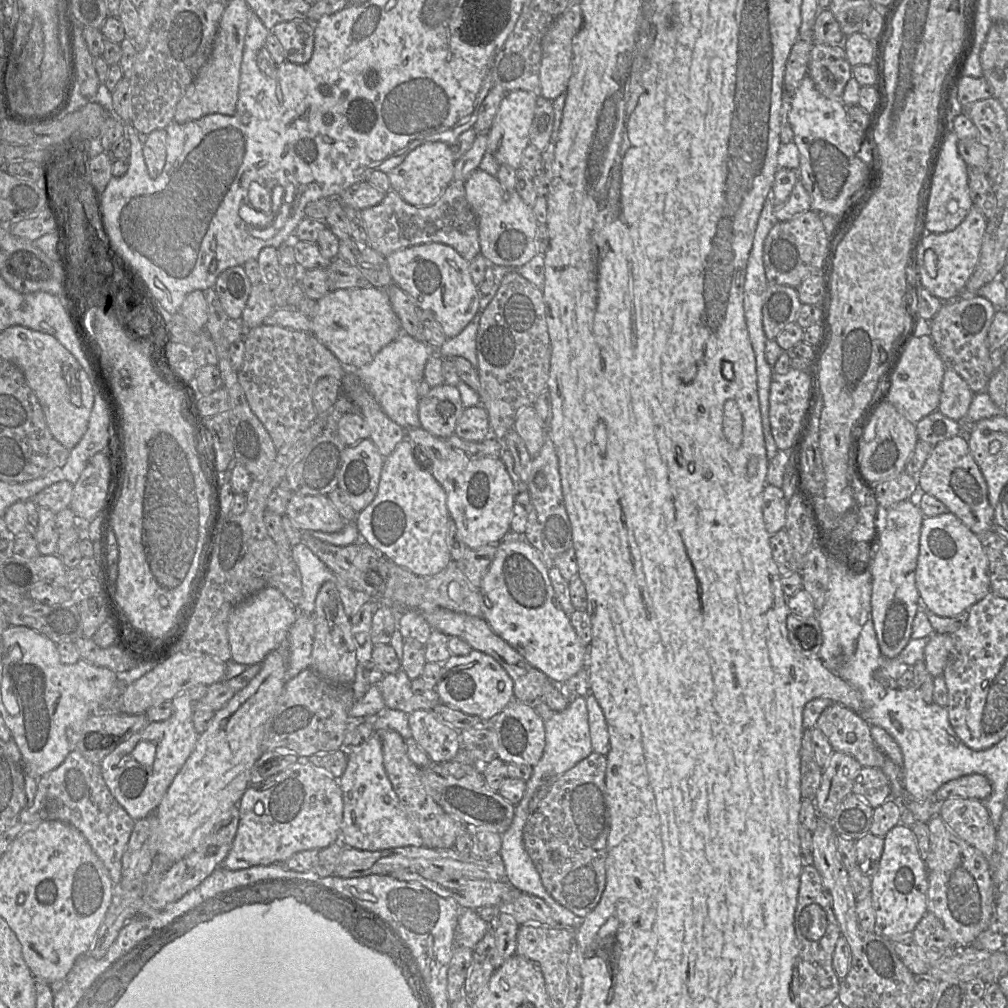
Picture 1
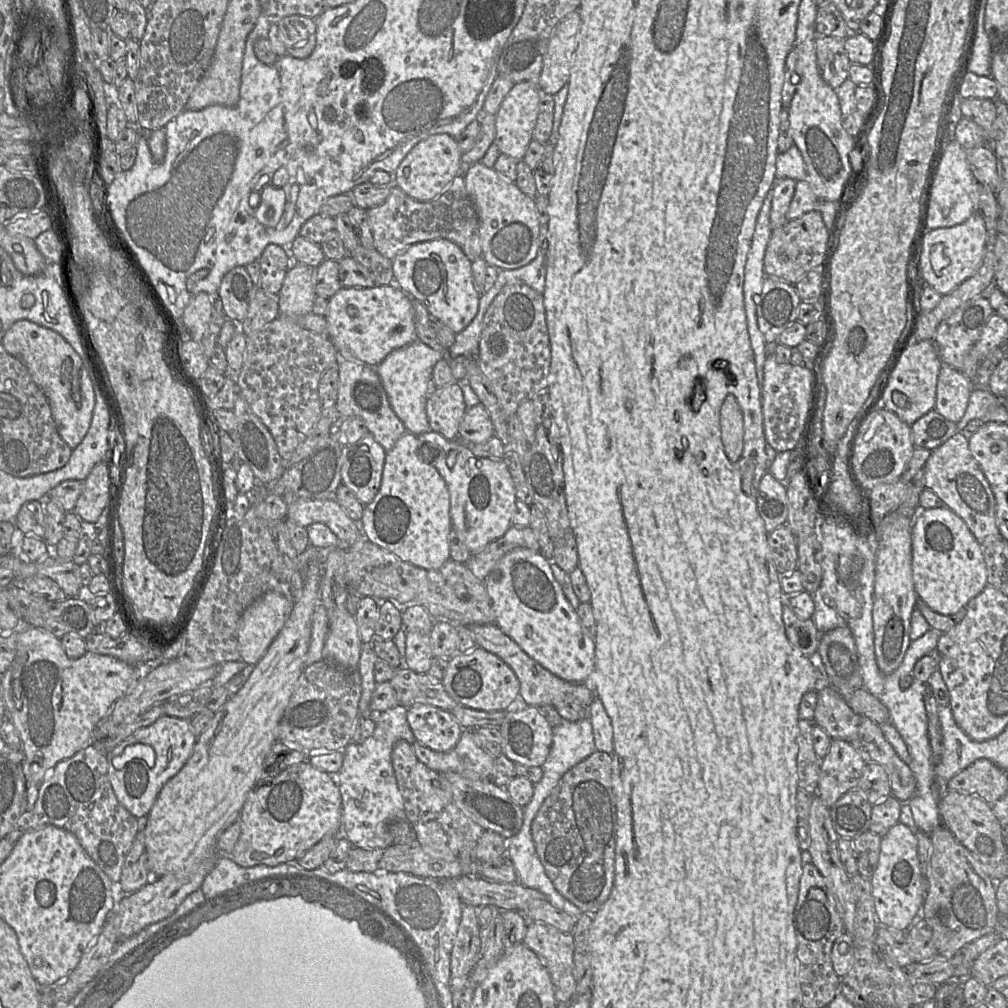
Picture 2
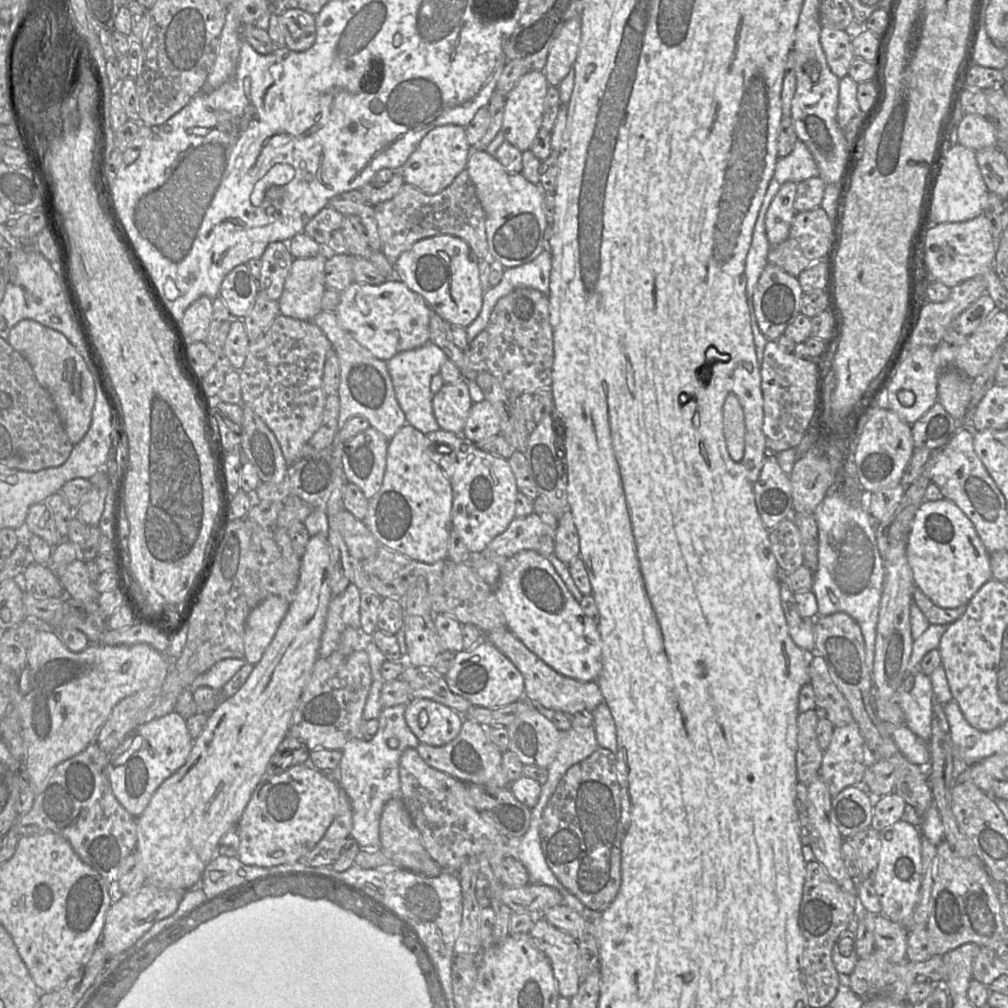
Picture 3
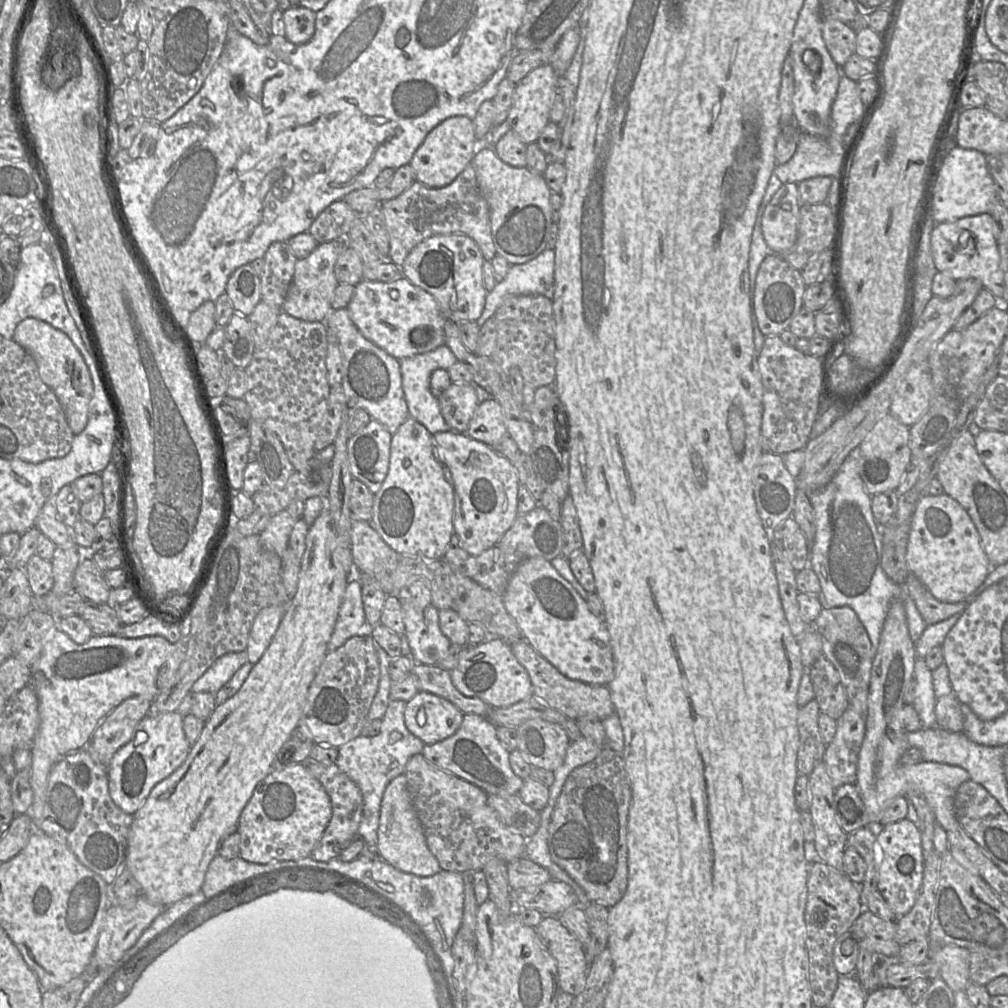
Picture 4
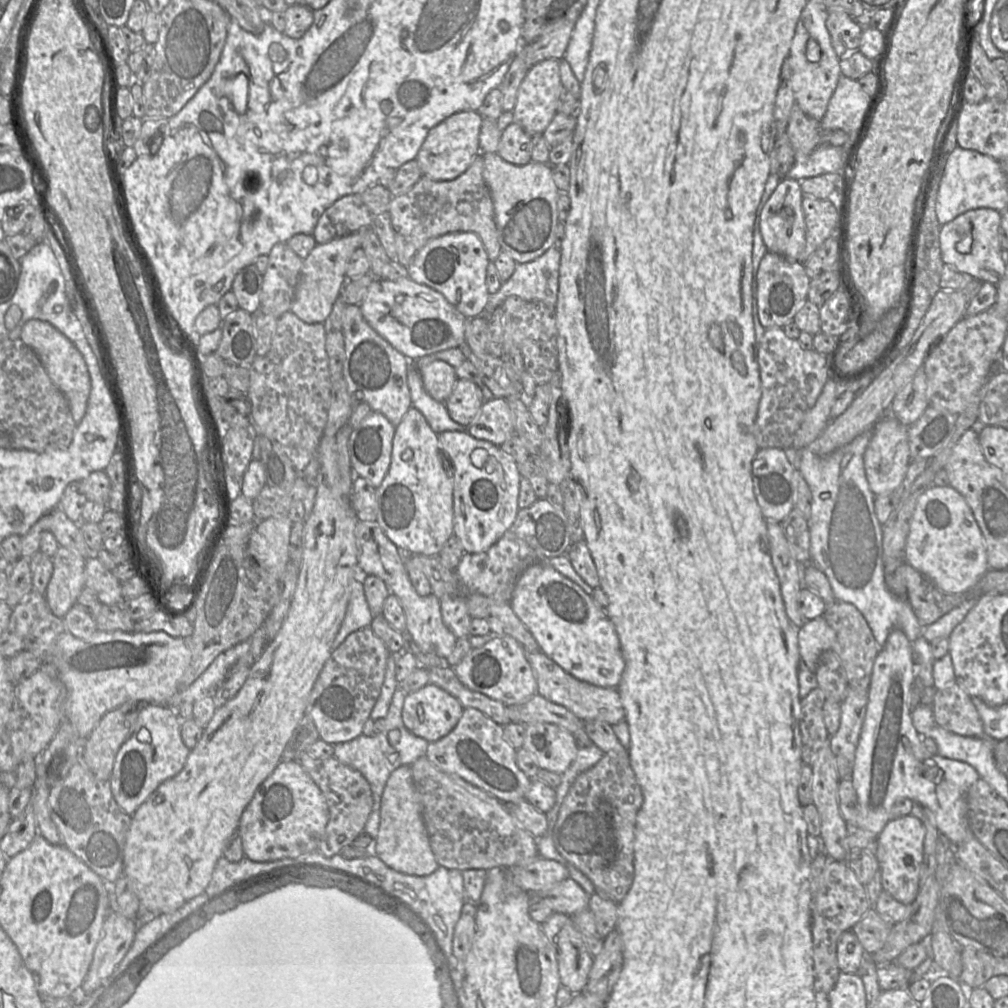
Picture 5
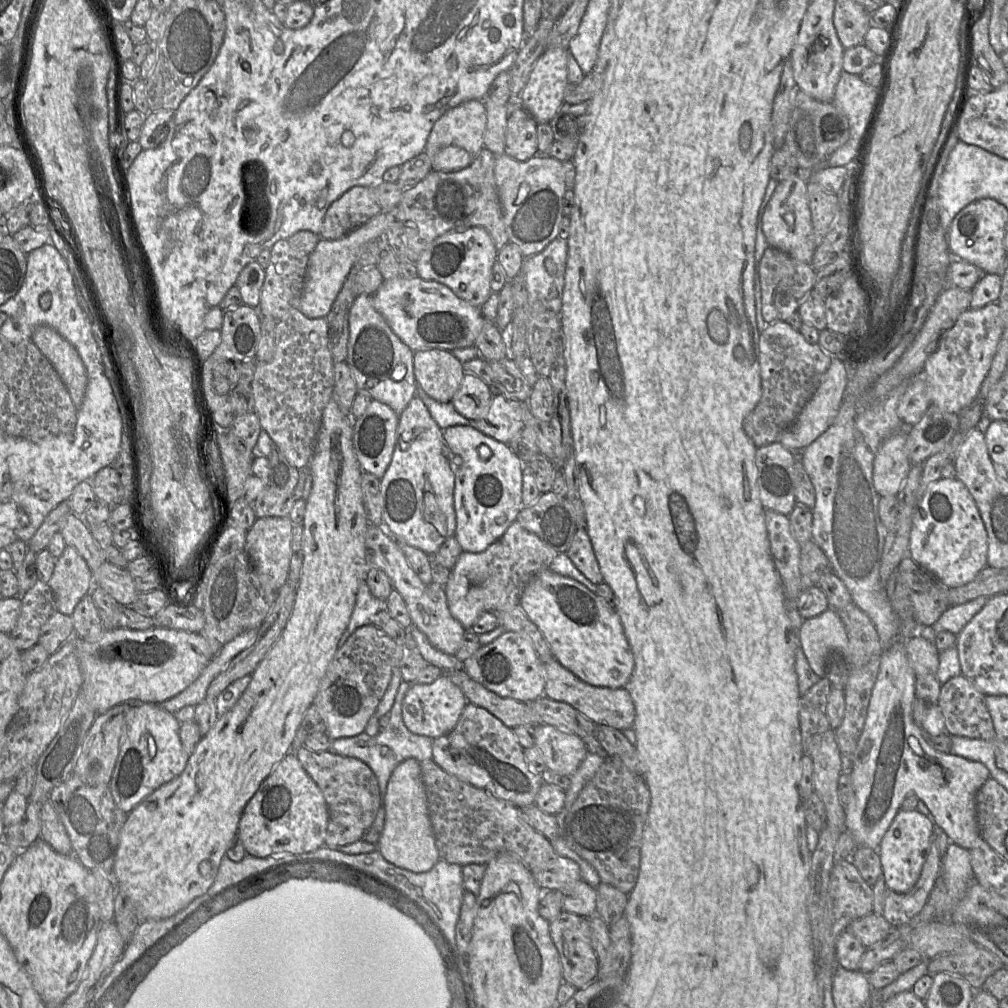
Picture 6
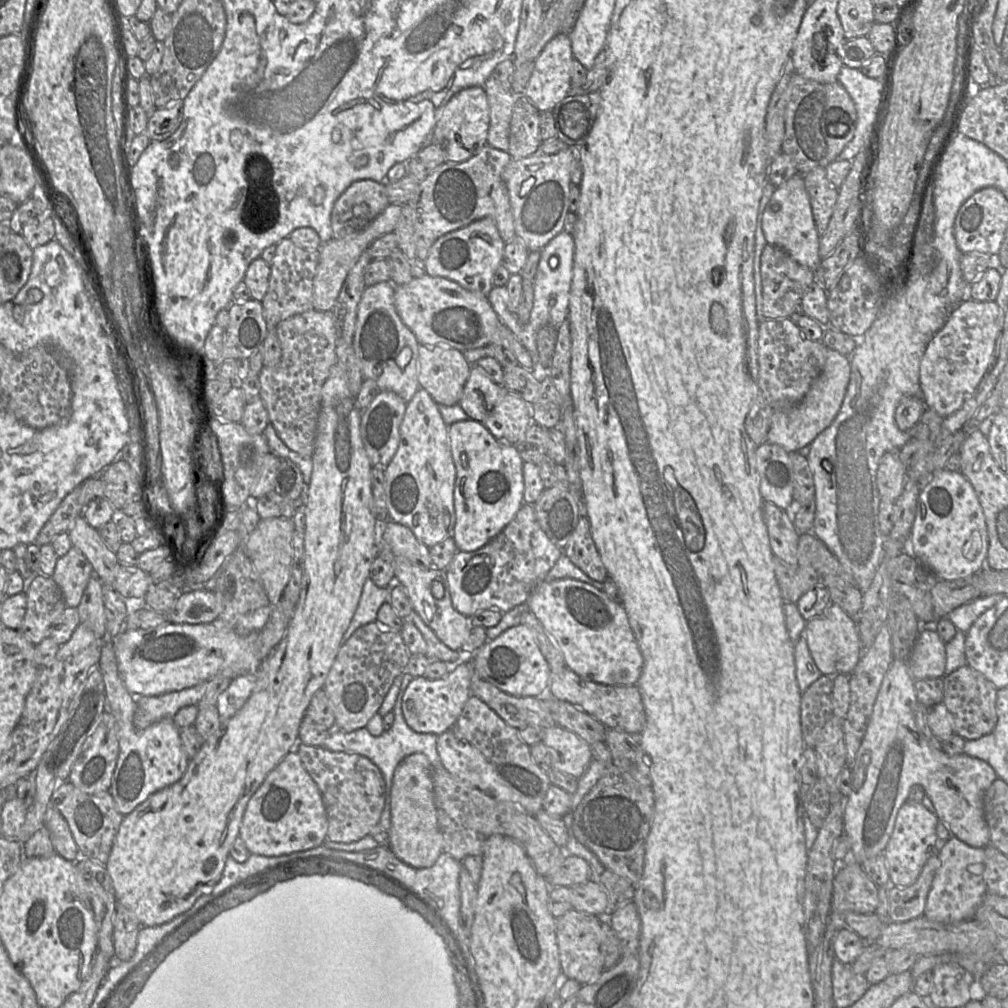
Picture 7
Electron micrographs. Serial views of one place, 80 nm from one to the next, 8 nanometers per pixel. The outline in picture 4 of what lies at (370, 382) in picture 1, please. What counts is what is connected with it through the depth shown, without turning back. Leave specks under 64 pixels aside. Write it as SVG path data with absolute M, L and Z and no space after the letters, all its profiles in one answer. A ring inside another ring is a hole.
M441 345L436 349L417 354L411 357L400 359L400 369L402 376L402 388L407 403L409 416L421 423L432 435L438 432L450 431L450 426L445 422L438 402L430 389L431 374L436 369L448 369L457 362L457 358L446 345Z

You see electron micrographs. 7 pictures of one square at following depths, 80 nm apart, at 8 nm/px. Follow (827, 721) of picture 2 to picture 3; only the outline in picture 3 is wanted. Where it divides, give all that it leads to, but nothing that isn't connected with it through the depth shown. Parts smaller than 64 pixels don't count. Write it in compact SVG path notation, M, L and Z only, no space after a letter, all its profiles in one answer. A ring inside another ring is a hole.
M812 655L809 676L815 694L815 711L819 719L827 719L835 727L852 723L854 718L848 703L832 681L826 662L820 655Z

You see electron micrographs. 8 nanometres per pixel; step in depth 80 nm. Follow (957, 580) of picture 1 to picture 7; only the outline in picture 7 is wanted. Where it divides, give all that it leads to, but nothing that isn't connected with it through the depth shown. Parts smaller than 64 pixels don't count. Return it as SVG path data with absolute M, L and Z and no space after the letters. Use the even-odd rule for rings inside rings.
M960 471L934 472L921 487L908 550L941 580L953 581L977 574L986 566L988 533L977 495Z

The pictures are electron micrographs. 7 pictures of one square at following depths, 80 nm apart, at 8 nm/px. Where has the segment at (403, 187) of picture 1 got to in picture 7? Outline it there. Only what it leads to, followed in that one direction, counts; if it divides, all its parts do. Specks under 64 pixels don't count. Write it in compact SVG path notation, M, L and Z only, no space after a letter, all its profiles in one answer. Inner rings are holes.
M483 86L462 89L445 105L440 119L430 135L431 143L445 149L447 161L464 162L487 145L490 111Z

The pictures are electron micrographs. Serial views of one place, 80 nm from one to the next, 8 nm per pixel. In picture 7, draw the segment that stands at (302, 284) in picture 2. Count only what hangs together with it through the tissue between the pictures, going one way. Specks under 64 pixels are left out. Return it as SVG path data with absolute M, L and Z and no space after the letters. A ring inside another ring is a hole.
M389 204L364 230L343 239L331 239L319 248L319 264L313 284L313 309L316 311L332 310L342 285L360 255L377 238L390 233L396 227L402 213L400 204Z

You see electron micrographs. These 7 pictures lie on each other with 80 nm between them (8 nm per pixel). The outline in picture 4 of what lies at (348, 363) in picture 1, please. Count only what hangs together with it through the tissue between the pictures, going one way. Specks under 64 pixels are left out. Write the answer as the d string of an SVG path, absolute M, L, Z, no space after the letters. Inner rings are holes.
M405 277L394 282L361 280L349 305L349 316L369 341L400 360L423 354L445 345L443 316L435 298Z

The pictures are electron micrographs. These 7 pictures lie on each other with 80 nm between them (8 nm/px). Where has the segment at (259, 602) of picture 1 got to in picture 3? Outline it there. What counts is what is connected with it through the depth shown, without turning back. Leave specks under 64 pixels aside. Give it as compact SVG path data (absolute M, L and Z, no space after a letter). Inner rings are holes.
M269 595L250 612L244 629L246 663L256 665L261 660L289 606L282 597Z

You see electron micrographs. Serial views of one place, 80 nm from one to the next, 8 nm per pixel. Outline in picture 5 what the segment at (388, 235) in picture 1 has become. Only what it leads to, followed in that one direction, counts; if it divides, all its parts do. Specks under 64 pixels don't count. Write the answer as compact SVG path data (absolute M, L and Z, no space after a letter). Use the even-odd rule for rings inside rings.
M480 152L469 168L449 181L422 176L406 193L393 197L388 212L395 230L397 262L408 267L416 253L430 240L452 232L474 232L481 239L490 261L501 253L494 220L490 190L483 177L484 160Z

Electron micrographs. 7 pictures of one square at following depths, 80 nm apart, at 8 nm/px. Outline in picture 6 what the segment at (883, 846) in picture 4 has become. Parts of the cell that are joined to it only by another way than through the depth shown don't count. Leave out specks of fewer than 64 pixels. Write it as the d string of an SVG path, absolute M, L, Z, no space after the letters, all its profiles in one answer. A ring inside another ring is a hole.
M899 810L877 849L882 867L882 877L888 890L906 893L915 886L920 878L929 845L935 836L935 827L930 818L917 810Z

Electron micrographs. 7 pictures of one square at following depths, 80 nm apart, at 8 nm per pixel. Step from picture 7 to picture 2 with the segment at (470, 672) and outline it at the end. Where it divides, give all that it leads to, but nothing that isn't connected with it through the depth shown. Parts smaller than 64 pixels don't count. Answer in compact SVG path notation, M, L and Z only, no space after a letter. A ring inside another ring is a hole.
M427 704L408 708L407 721L416 740L436 752L452 750L463 729L450 711Z

